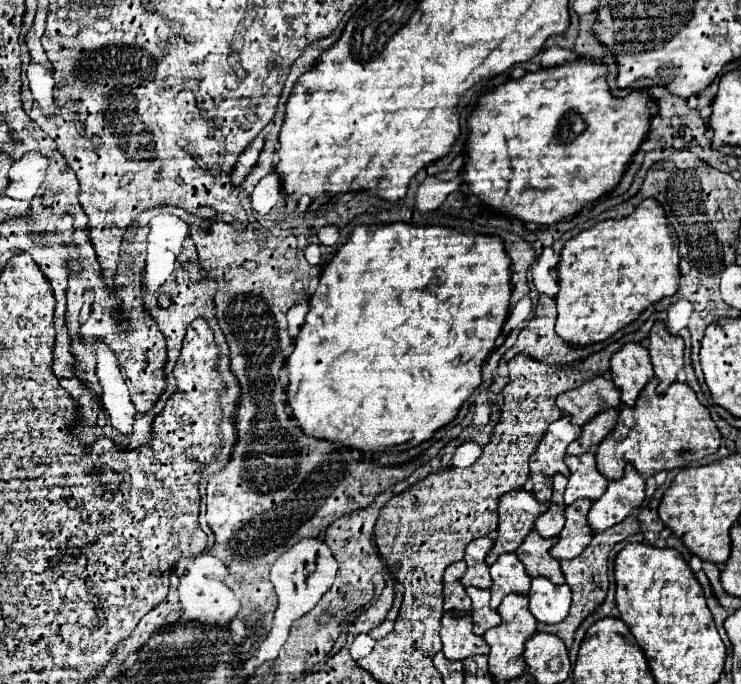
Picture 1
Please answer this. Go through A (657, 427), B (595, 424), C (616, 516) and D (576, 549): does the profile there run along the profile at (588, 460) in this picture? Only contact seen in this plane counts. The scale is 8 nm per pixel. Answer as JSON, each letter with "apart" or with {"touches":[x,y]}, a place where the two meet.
{"A":{"touches":[597,467]},"B":{"touches":[580,453]},"C":{"touches":[603,492]},"D":{"touches":[580,498]}}

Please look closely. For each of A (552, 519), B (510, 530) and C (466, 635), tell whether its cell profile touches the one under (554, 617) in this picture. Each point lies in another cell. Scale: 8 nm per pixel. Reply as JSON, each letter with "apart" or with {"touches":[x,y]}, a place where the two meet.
{"A":"apart","B":"apart","C":"apart"}

